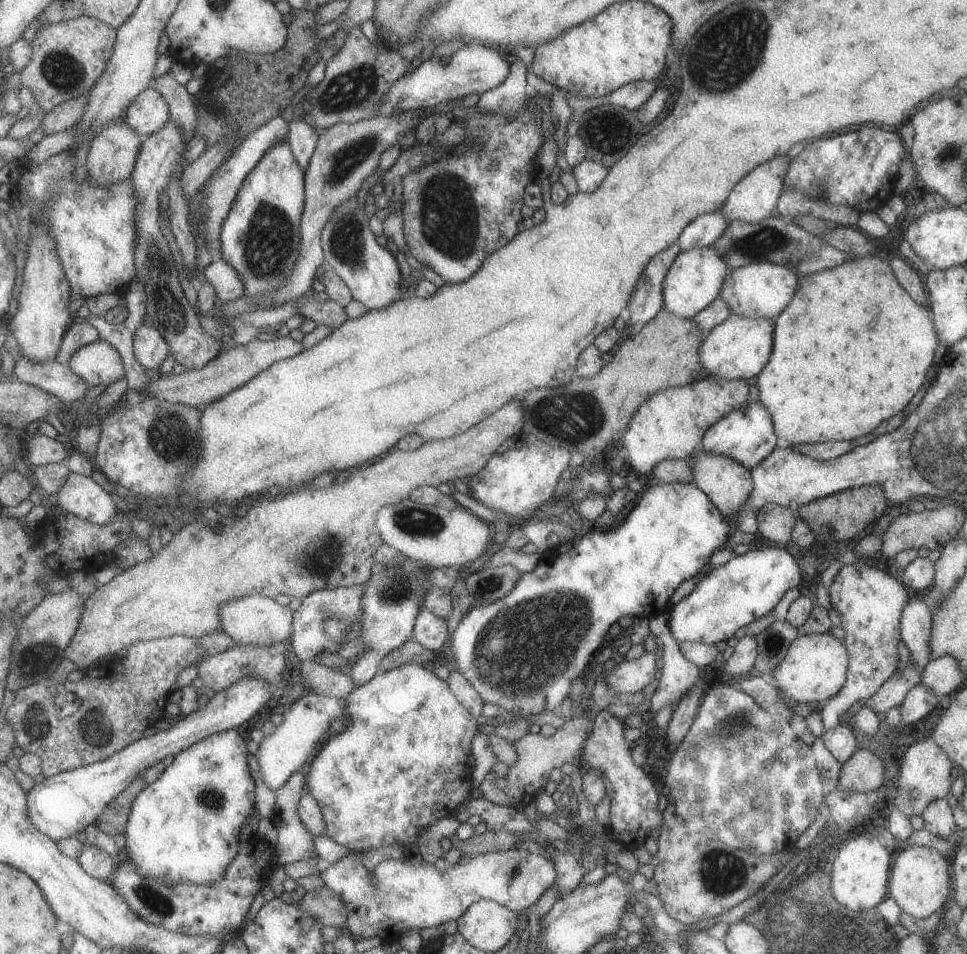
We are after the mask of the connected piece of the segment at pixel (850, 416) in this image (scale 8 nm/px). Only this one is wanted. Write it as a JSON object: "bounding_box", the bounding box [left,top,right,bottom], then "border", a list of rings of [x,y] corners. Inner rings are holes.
{"bounding_box":[754,255,939,445],"border":[[[871,255],[847,258],[847,260],[833,268],[799,277],[791,302],[776,316],[773,323],[772,353],[769,355],[768,361],[761,369],[761,372],[755,377],[754,384],[758,387],[760,403],[770,414],[772,427],[778,443],[787,445],[794,445],[795,443],[815,444],[827,441],[849,442],[858,436],[865,436],[865,434],[871,433],[880,422],[891,418],[897,413],[901,413],[925,381],[925,373],[933,363],[933,352],[935,352],[935,348],[937,348],[939,343],[932,315],[928,308],[919,306],[901,288],[901,285],[897,284],[895,275],[888,262]],[[817,322],[819,322],[819,326],[831,326],[831,330],[833,330],[833,326],[839,324],[843,328],[849,328],[853,332],[853,336],[847,338],[845,340],[847,344],[843,346],[843,338],[837,338],[837,334],[833,334],[833,332],[831,334],[825,332],[825,328],[819,328],[817,334],[815,334],[815,324]]]}

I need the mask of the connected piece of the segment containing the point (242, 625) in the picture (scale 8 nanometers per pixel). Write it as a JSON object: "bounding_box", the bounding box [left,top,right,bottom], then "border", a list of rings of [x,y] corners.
{"bounding_box":[220,595,292,646],"border":[[[249,595],[227,601],[220,608],[220,630],[228,634],[239,645],[269,646],[283,642],[292,631],[292,611],[289,607],[278,604],[275,599],[261,595]]]}

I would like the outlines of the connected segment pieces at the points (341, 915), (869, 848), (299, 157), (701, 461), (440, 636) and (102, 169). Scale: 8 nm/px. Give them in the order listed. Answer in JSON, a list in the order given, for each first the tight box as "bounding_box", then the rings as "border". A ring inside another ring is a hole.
[{"bounding_box":[297,885,346,927],"border":[[[307,885],[307,891],[297,906],[313,915],[324,926],[344,927],[346,906],[338,894],[327,887],[313,888]]]},{"bounding_box":[830,830,891,911],"border":[[[870,830],[850,838],[847,834],[837,840],[838,851],[832,860],[830,889],[837,902],[850,911],[865,911],[875,906],[887,892],[888,872],[890,871],[891,850],[884,848]]]},{"bounding_box":[287,119,318,172],"border":[[[303,119],[288,122],[287,142],[297,164],[305,172],[318,139],[317,129],[309,127]]]},{"bounding_box":[688,449,751,522],"border":[[[702,449],[695,450],[688,460],[696,487],[702,490],[715,505],[715,508],[731,522],[731,518],[745,504],[751,492],[750,470],[747,470],[733,459],[721,455],[712,455]]]},{"bounding_box":[411,606,448,651],"border":[[[424,606],[417,613],[412,625],[411,640],[418,642],[424,649],[433,651],[442,650],[448,642],[447,618],[438,617]]]},{"bounding_box":[87,118,142,187],"border":[[[125,118],[105,127],[91,142],[87,156],[87,174],[94,183],[110,187],[123,181],[129,181],[139,156],[142,138],[129,128]]]}]

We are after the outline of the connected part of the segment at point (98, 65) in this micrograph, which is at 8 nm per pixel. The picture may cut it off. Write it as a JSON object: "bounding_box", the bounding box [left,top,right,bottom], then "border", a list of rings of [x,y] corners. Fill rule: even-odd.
{"bounding_box":[20,17,118,112],"border":[[[79,17],[42,25],[31,42],[34,53],[29,66],[20,74],[21,83],[30,88],[35,104],[45,112],[52,111],[67,101],[83,97],[108,68],[117,39],[118,29],[93,17]]]}

